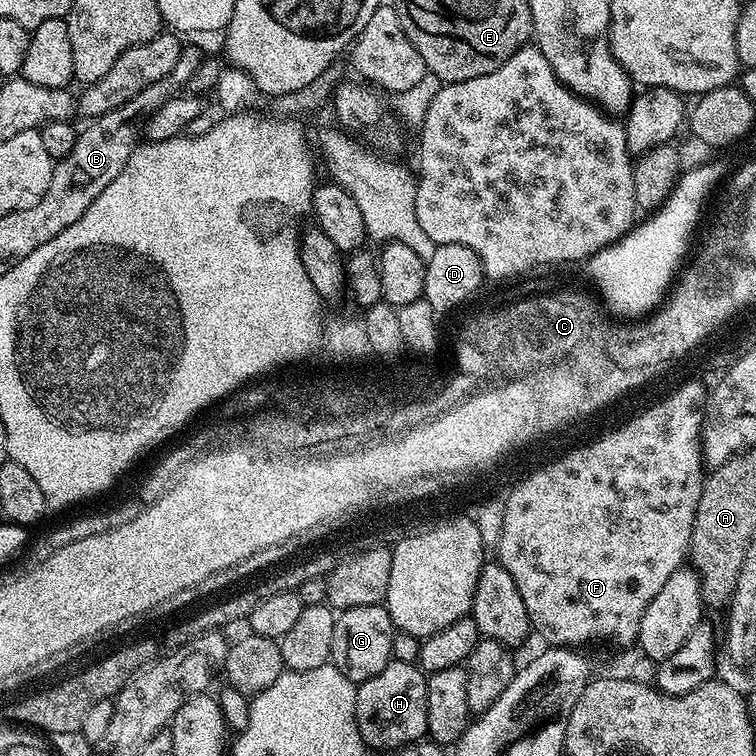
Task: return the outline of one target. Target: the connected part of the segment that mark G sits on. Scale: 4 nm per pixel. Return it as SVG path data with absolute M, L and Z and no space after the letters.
M383 603L345 608L334 622L330 663L338 670L342 670L342 674L346 674L346 678L350 678L352 684L360 685L380 674L393 660L392 647L397 631Z

